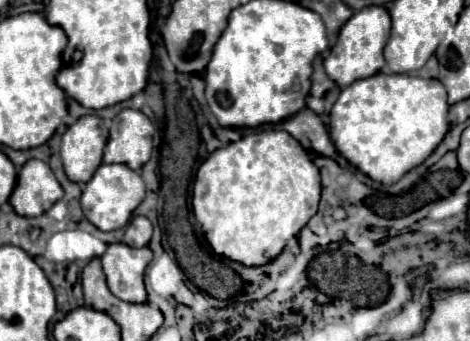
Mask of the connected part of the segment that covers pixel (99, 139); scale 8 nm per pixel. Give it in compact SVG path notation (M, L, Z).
M96 115L80 117L62 137L60 158L66 177L74 183L88 183L102 163L102 149L108 141L108 129Z

